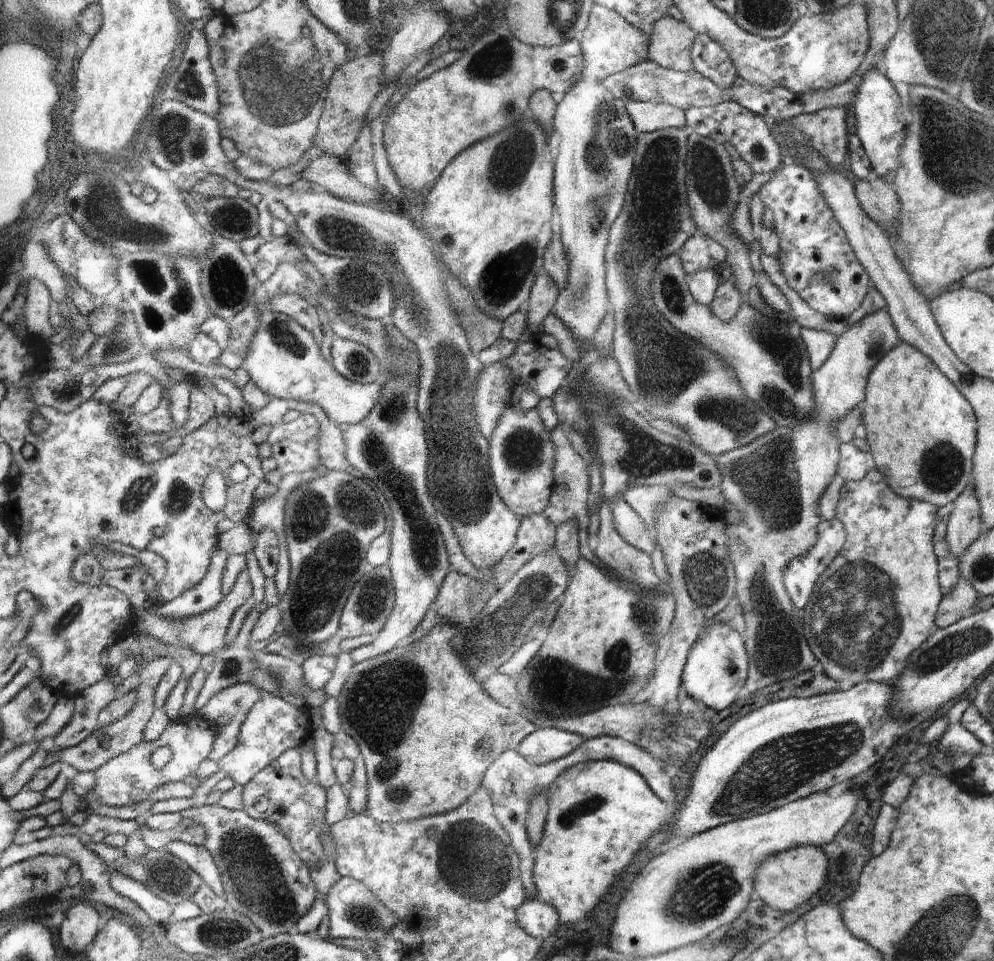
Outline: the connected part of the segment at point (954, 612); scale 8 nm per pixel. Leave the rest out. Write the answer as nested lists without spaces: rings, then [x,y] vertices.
[[[959,572],[959,579],[954,590],[944,596],[936,613],[935,625],[937,628],[949,627],[951,624],[957,623],[964,616],[964,612],[974,608],[974,604],[978,600],[976,591],[977,589],[972,588],[970,581],[967,581]]]

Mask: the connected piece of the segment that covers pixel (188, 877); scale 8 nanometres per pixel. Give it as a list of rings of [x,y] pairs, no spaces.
[[[87,839],[87,845],[90,850],[97,852],[106,864],[110,867],[111,874],[119,872],[135,878],[138,882],[142,881],[150,890],[161,896],[164,900],[171,902],[173,905],[182,902],[182,900],[194,900],[194,896],[202,890],[202,886],[206,884],[206,880],[202,880],[202,876],[198,876],[198,872],[194,868],[190,868],[190,864],[186,864],[186,860],[182,860],[180,856],[176,856],[174,852],[168,850],[150,850],[146,856],[141,859],[132,860],[125,849],[121,849],[112,845],[97,843]]]

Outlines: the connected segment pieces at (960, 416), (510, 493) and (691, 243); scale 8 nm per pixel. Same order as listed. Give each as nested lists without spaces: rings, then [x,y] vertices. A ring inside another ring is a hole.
[[[900,343],[873,368],[866,384],[862,422],[870,446],[871,464],[884,473],[888,486],[907,499],[928,501],[944,507],[959,498],[966,484],[973,482],[973,456],[976,452],[976,413],[966,397],[920,349]]]
[[[515,402],[509,405],[491,434],[489,452],[493,481],[498,484],[497,491],[502,492],[501,499],[506,500],[514,512],[518,512],[519,518],[540,515],[549,506],[556,486],[554,463],[557,460],[557,446],[537,408],[522,412]]]
[[[698,230],[676,253],[690,274],[702,269],[716,269],[727,260],[727,250]]]

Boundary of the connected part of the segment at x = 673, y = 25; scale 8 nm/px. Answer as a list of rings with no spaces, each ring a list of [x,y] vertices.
[[[670,15],[663,16],[653,24],[653,31],[649,34],[647,58],[663,67],[683,73],[689,72],[693,68],[691,46],[696,35],[684,21],[674,19]]]

